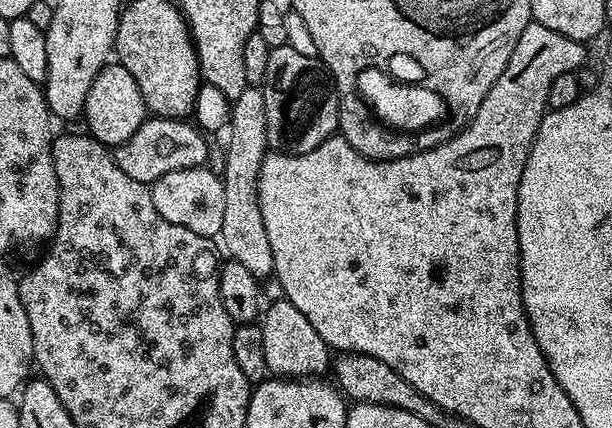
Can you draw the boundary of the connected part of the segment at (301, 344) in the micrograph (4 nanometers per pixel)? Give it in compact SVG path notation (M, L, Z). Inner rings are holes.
M278 298L268 308L269 305L264 309L259 323L263 330L263 354L267 354L267 366L270 373L277 378L317 378L328 373L331 368L331 349L323 342L323 338L319 338L319 334L315 334L315 326L311 326L311 322L307 322L307 318L303 318L303 314L295 310L290 300Z

